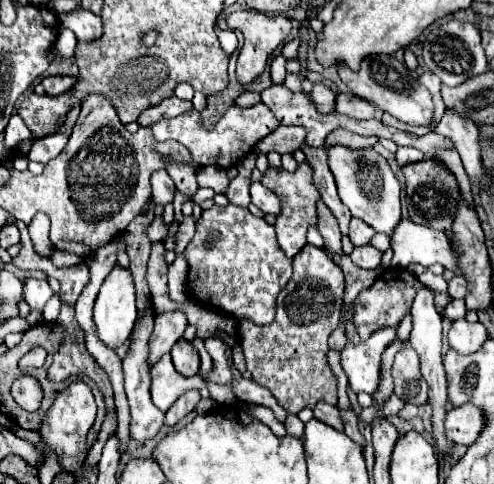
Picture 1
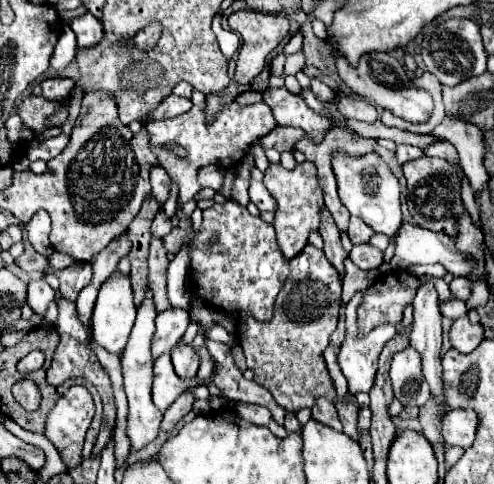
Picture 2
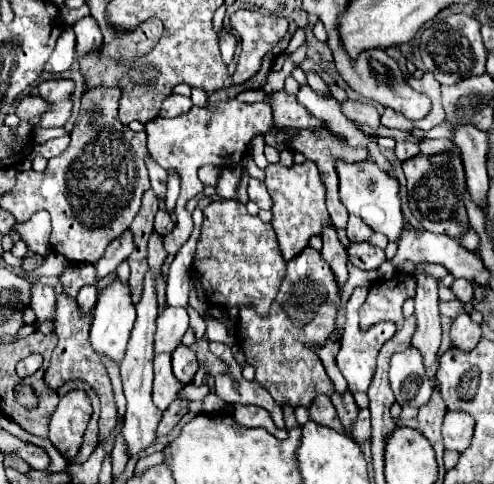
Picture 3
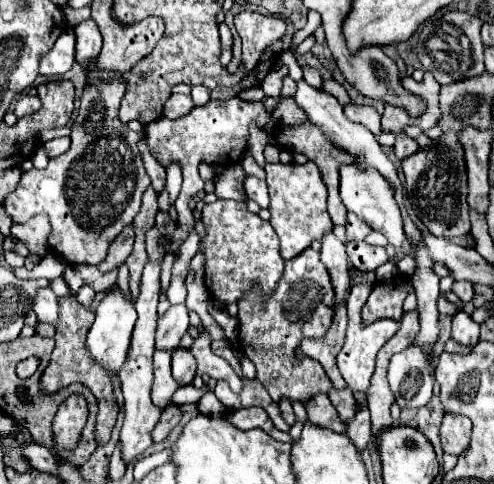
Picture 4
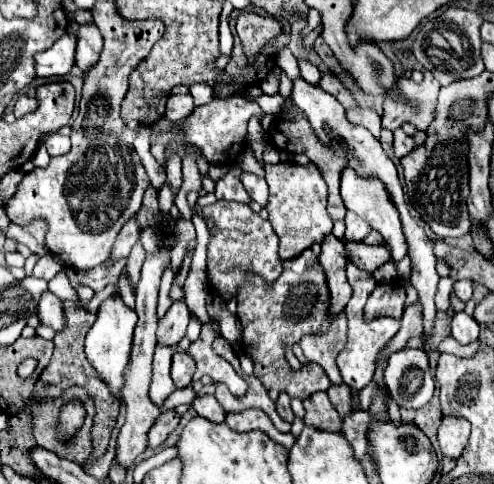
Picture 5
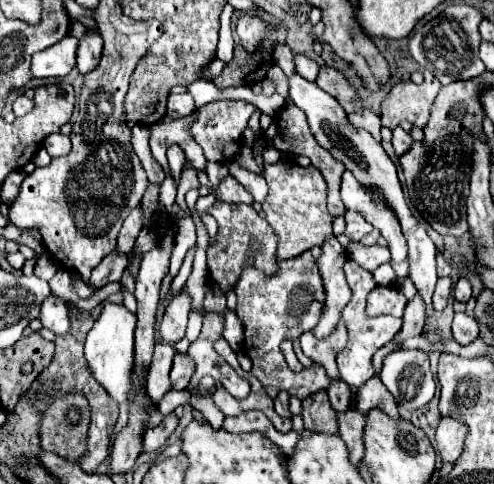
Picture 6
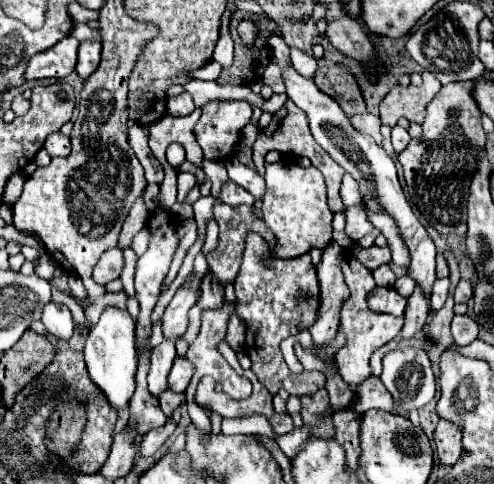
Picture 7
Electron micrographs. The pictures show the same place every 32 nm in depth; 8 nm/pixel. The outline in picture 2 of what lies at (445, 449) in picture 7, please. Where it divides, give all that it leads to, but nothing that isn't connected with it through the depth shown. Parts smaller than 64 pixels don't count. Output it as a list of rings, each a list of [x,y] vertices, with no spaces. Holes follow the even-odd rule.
[[[458,408],[446,412],[442,420],[442,436],[446,446],[468,448],[476,438],[478,414],[470,408]]]

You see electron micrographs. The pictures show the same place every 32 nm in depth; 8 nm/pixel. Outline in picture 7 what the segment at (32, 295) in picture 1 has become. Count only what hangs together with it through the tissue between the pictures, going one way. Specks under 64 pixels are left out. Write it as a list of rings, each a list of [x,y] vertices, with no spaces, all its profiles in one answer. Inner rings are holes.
[[[48,302],[42,310],[42,324],[46,326],[48,332],[52,332],[60,340],[68,340],[68,336],[72,336],[72,332],[74,332],[72,314],[70,314],[68,306],[64,306],[64,304]]]

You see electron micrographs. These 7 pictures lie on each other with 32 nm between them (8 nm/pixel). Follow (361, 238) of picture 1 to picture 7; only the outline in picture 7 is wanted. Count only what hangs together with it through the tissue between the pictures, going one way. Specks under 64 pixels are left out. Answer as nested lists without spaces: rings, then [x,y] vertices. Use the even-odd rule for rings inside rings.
[[[346,208],[346,234],[358,242],[362,236],[372,232],[372,224],[368,224],[368,218],[364,218],[362,208]]]

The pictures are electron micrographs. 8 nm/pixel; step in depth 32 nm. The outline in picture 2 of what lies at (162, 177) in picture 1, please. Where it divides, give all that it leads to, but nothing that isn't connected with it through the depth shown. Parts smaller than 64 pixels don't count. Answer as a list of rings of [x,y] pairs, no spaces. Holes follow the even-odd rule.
[[[152,168],[150,182],[152,182],[152,196],[156,198],[158,204],[164,204],[170,196],[170,176],[166,174],[164,168]]]

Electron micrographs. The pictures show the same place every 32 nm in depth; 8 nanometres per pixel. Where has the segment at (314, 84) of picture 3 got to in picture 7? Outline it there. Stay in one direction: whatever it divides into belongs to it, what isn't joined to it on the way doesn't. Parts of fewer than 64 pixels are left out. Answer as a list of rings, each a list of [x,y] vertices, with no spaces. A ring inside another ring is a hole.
[[[292,48],[292,52],[290,52],[290,56],[292,56],[292,64],[294,64],[294,70],[298,72],[298,74],[302,74],[304,78],[314,78],[314,74],[316,74],[316,60],[312,58],[312,56],[308,56],[306,52],[302,52],[302,50],[298,50],[298,48]]]

